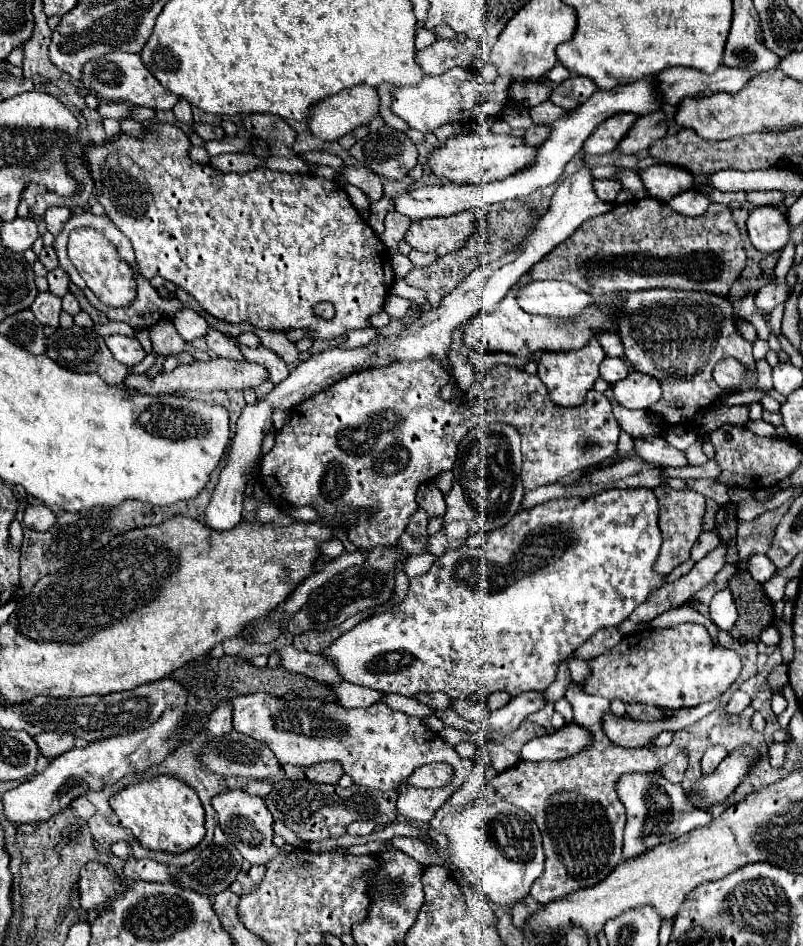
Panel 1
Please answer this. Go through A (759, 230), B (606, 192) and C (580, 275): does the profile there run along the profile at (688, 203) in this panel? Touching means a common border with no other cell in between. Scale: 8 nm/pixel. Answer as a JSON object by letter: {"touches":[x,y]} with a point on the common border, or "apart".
{"A":"apart","B":"apart","C":{"touches":[684,214]}}

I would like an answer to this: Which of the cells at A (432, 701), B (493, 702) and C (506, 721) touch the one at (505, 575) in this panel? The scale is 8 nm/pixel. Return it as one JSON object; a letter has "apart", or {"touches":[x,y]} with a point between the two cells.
{"A":{"touches":[434,692]},"B":{"touches":[497,691]},"C":{"touches":[527,691]}}

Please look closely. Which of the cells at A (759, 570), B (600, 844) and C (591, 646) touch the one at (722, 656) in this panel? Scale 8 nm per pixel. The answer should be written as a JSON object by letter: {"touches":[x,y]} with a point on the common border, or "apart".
{"A":"apart","B":{"touches":[594,695]},"C":{"touches":[607,649]}}

